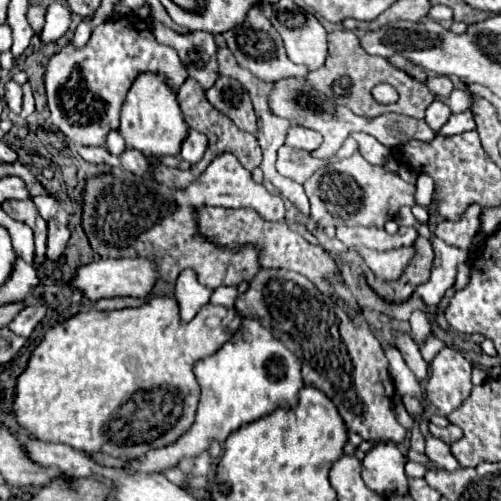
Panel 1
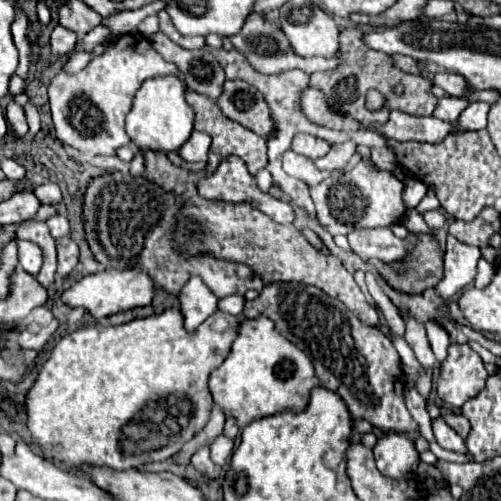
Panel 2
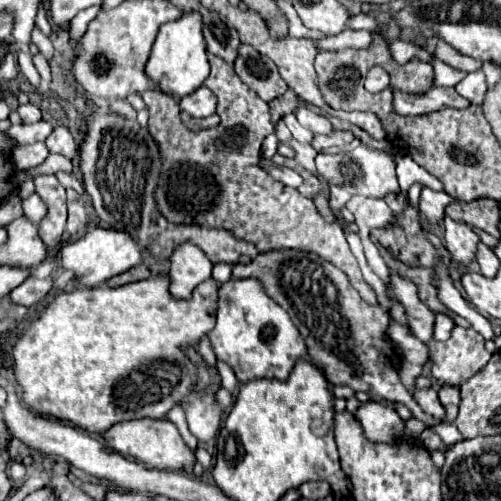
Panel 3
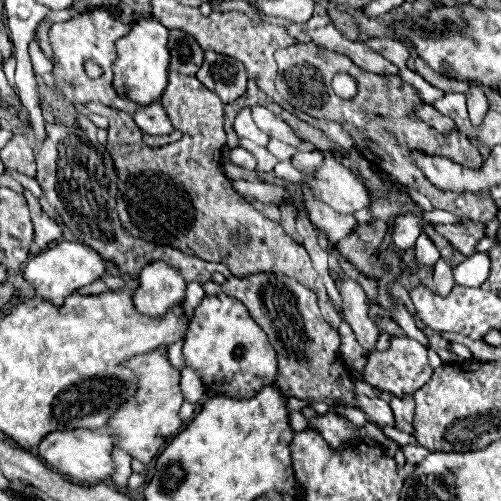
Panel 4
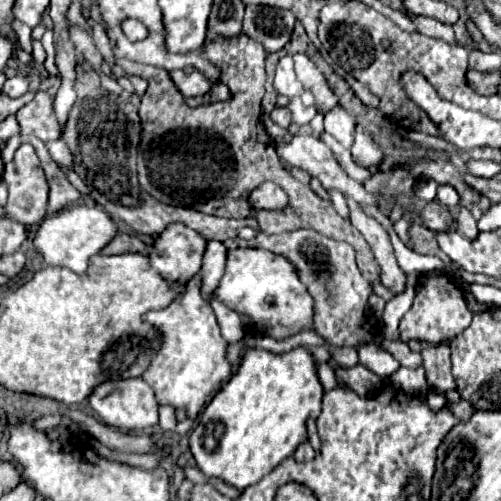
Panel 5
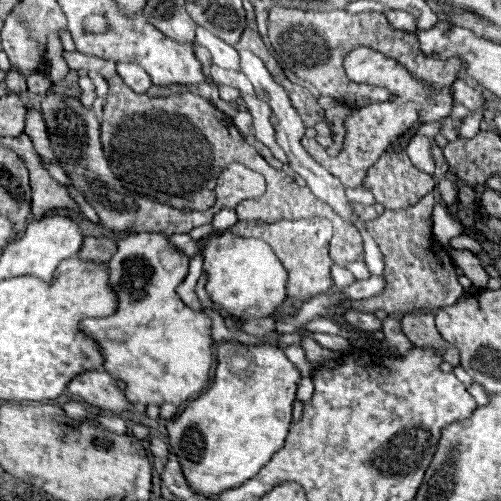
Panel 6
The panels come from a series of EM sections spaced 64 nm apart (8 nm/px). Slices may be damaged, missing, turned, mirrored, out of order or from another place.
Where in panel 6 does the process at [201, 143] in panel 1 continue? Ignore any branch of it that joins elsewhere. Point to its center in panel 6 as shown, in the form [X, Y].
[138, 80]

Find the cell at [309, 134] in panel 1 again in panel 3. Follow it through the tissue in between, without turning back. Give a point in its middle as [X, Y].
[316, 124]

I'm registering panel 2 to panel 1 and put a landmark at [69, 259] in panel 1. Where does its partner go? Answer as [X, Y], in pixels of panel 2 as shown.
[77, 271]

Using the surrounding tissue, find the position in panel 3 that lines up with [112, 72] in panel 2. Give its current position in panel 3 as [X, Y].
[132, 18]

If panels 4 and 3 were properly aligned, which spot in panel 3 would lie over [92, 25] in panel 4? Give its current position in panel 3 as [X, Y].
[134, 10]

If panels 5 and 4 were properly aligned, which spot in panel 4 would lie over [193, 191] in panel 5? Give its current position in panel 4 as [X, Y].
[163, 231]

